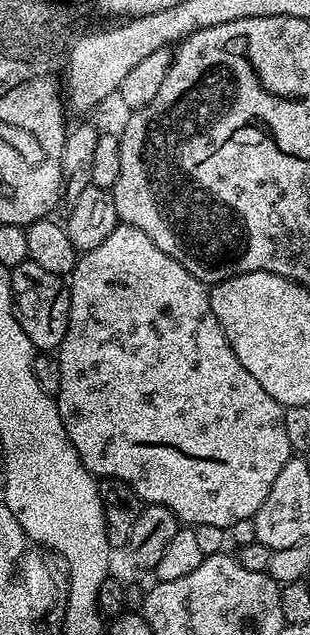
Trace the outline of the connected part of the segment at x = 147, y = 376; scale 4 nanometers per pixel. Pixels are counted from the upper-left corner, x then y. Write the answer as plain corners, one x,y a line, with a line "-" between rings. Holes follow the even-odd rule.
120,224
95,250
81,255
83,274
75,273
70,288
70,326
66,338
57,351
58,362
62,365
62,391
56,394
56,401
62,411
62,421
70,433
70,442
76,448
86,469
99,479
113,480
115,483
130,486
134,493
149,505
162,505
175,514
179,523
198,527
202,524
230,528
237,522
253,519
254,514
264,504
272,482
281,468
292,457
288,444
288,431
284,428
286,410
272,400
258,381
240,364
238,358
227,345
226,337
219,326
212,308
207,287
193,278
172,256
160,252
156,244
140,228
-
202,466
210,466
210,514
202,514

